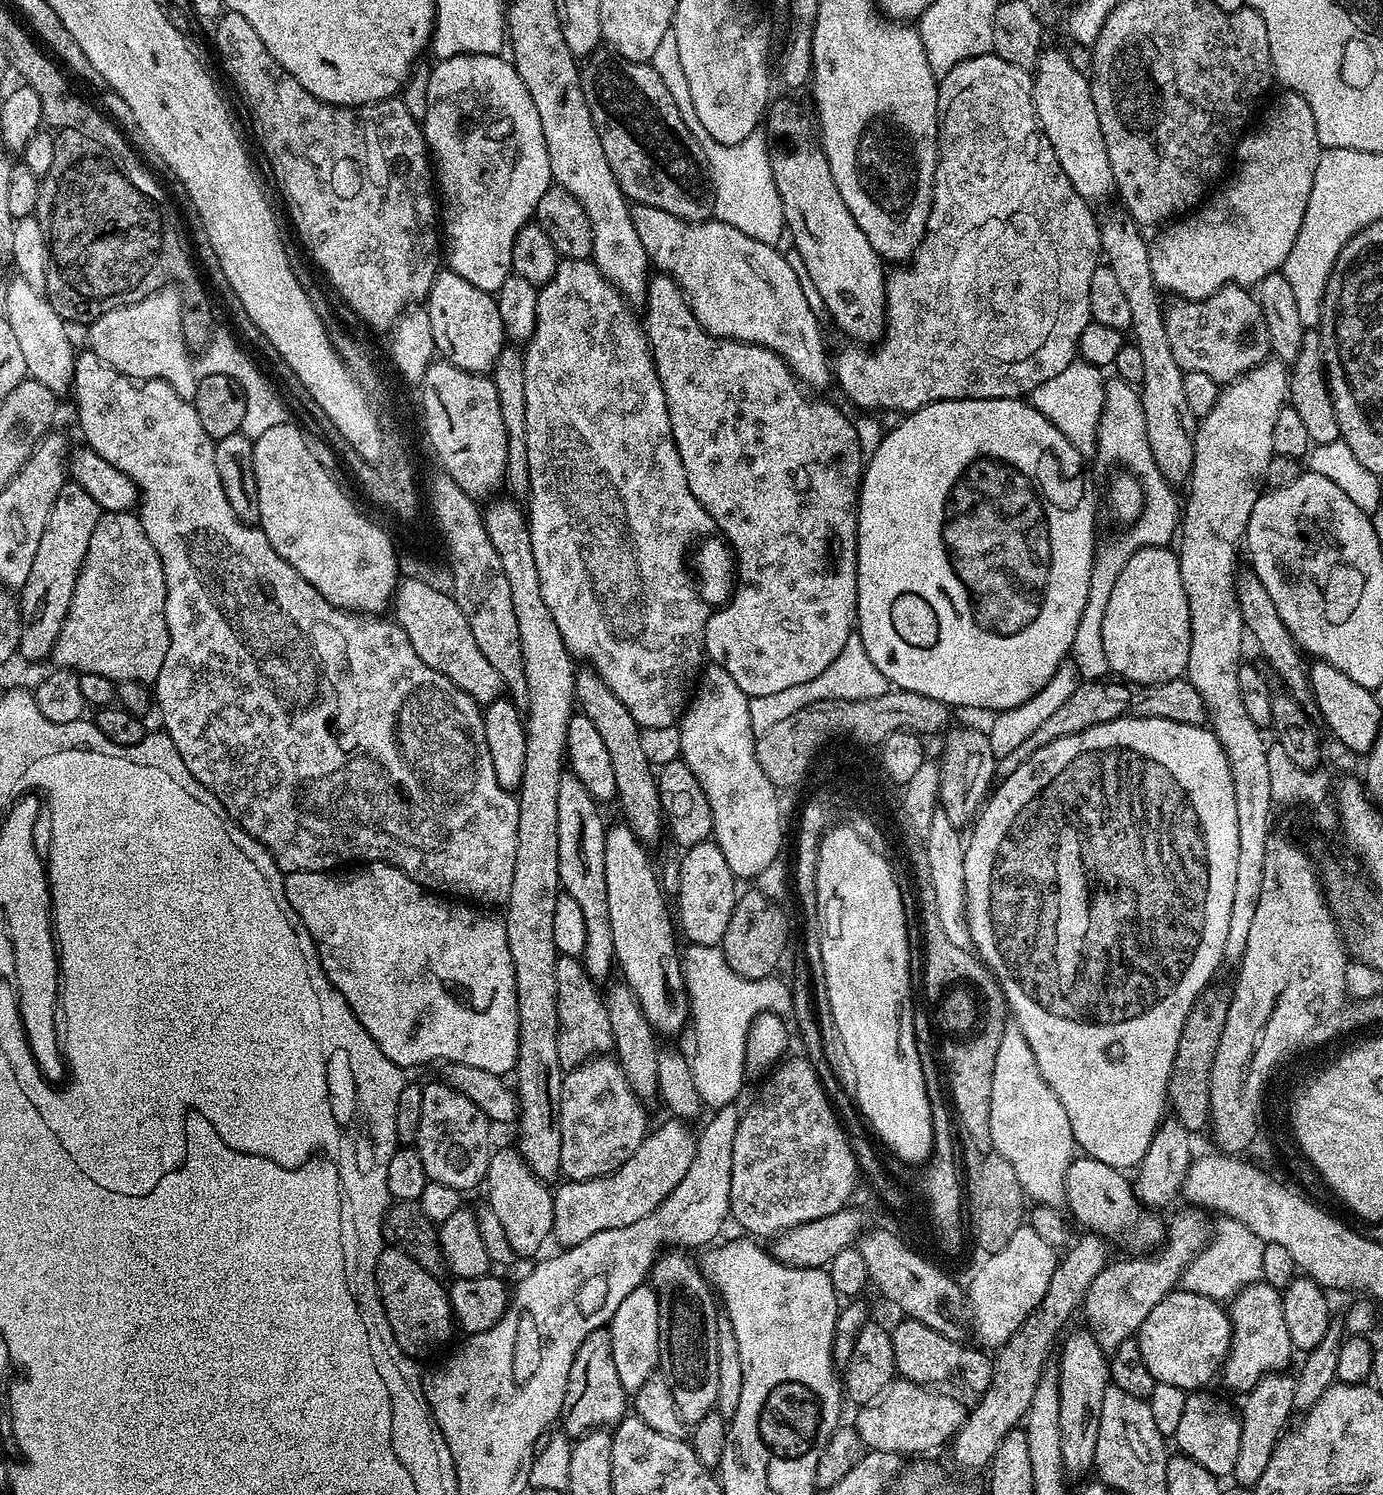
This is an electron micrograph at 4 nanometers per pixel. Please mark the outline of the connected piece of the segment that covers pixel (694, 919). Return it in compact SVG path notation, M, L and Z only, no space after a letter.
M709 838L698 842L698 846L687 849L681 856L684 857L679 857L678 860L680 866L678 890L674 893L679 931L683 939L685 936L688 944L719 946L724 940L726 926L730 926L730 918L734 914L734 906L738 899L738 891L736 892L738 878L730 870L730 866L726 866L726 854L722 854L715 839Z

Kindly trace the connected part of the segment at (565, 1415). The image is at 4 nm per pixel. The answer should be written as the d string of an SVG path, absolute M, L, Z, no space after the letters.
M607 1327L594 1330L594 1334L589 1334L582 1341L582 1346L578 1346L578 1354L574 1354L559 1423L564 1424L566 1435L579 1438L588 1432L604 1430L619 1424L629 1408L629 1397L622 1382L618 1382L618 1369L614 1366L611 1331Z

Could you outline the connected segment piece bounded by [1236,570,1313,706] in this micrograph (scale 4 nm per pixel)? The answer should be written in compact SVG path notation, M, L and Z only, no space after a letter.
M1240 570L1236 574L1236 597L1238 598L1238 610L1242 610L1242 622L1244 623L1247 635L1256 639L1264 660L1284 679L1287 691L1301 706L1308 706L1313 703L1312 687L1308 684L1308 673L1306 663L1300 657L1302 651L1289 621L1284 620L1278 614L1278 606L1274 606L1272 592L1262 586L1262 578L1251 570Z

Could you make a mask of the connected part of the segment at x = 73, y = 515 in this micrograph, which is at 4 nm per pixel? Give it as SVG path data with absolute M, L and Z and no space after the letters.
M75 482L65 483L59 498L48 515L46 530L42 530L42 542L38 542L38 554L34 554L34 566L30 566L30 578L26 578L23 588L18 592L20 606L20 646L19 659L45 660L52 654L52 647L56 645L58 634L62 630L62 622L70 610L70 598L74 598L74 586L78 582L78 574L82 570L82 562L86 558L86 550L90 550L90 538L94 538L94 526L98 526L102 513L98 502L82 490L82 486Z

